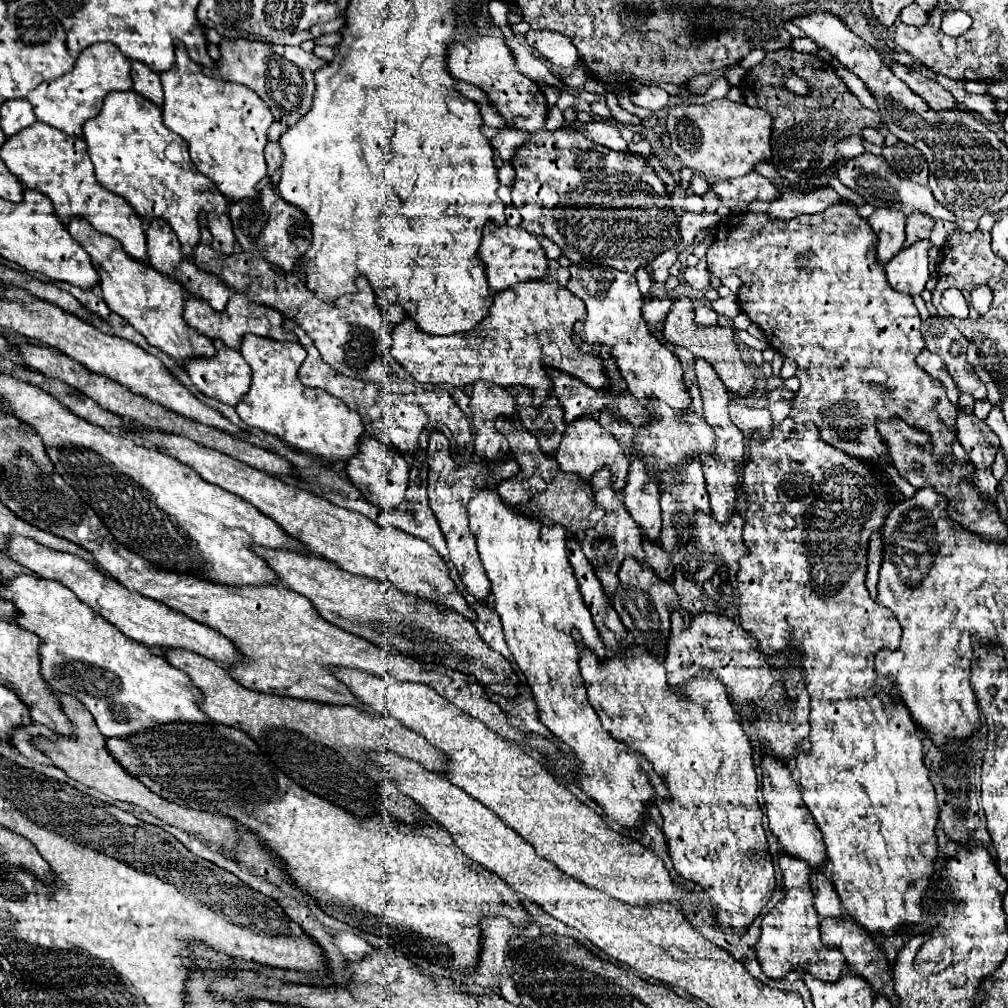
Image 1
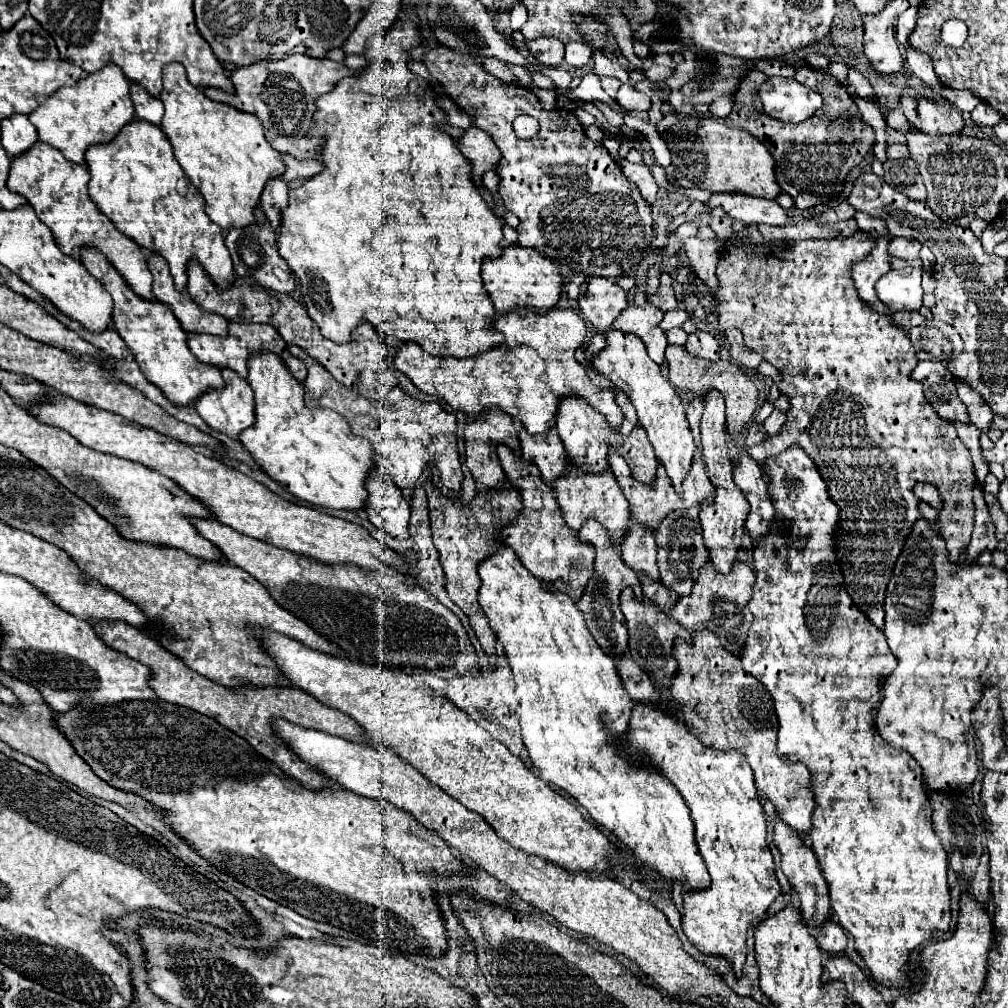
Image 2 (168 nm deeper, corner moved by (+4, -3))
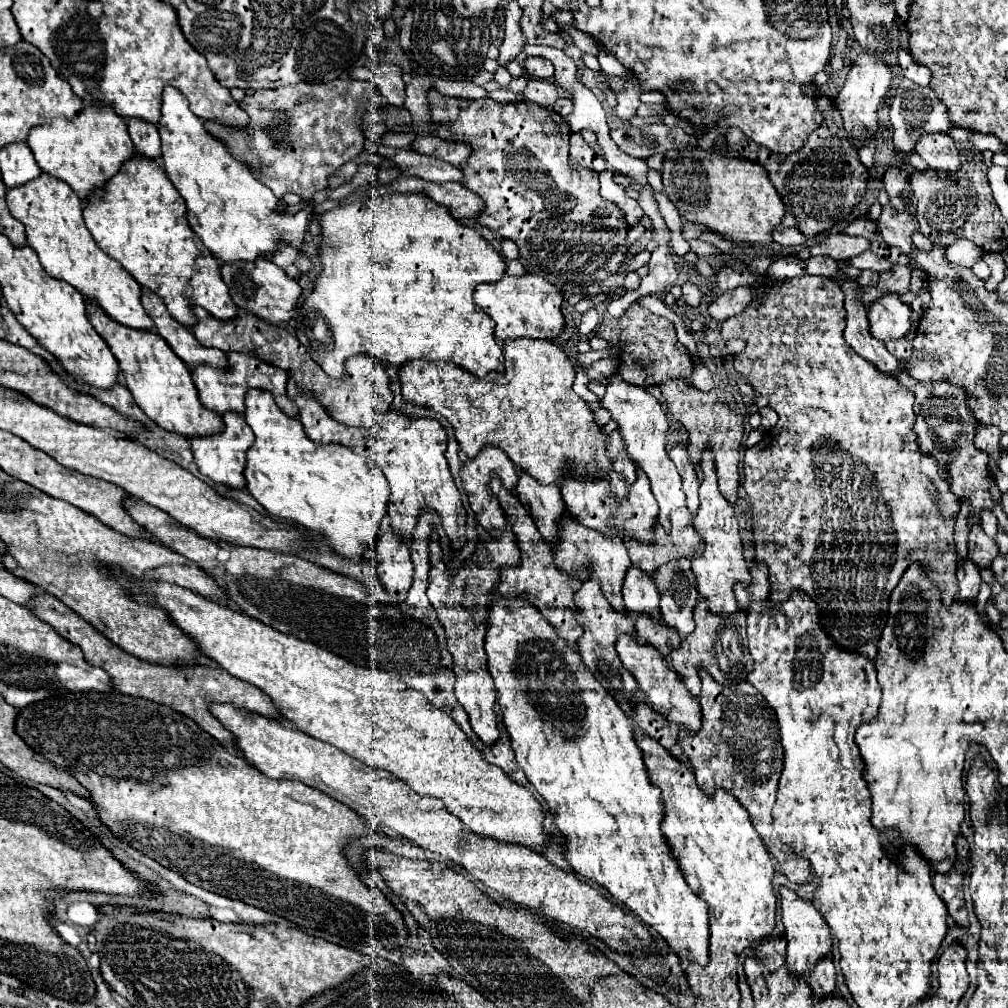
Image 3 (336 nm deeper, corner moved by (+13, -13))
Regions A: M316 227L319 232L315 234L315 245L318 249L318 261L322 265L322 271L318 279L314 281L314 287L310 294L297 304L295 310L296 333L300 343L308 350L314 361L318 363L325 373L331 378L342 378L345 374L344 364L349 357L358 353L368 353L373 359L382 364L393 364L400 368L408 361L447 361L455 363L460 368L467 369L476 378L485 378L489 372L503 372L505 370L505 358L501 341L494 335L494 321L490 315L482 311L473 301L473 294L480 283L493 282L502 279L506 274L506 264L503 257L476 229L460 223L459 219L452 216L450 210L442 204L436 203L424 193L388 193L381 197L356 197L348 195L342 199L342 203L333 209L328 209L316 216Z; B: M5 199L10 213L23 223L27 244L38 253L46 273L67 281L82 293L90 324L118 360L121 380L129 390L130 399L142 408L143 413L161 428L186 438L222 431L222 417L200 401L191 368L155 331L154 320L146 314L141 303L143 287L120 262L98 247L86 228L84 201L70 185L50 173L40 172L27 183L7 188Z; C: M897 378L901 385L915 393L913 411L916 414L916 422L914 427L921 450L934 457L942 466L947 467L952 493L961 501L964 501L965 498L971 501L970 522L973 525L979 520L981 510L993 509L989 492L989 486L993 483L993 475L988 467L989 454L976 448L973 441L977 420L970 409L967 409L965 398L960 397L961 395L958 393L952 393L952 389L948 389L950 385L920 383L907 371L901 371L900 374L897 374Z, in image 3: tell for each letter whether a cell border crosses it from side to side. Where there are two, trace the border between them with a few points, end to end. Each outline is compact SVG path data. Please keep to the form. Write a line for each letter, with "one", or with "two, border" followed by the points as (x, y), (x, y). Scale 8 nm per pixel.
A: one
B: two, border (85, 300), (93, 299), (107, 314), (119, 323), (134, 328), (153, 329)
C: one

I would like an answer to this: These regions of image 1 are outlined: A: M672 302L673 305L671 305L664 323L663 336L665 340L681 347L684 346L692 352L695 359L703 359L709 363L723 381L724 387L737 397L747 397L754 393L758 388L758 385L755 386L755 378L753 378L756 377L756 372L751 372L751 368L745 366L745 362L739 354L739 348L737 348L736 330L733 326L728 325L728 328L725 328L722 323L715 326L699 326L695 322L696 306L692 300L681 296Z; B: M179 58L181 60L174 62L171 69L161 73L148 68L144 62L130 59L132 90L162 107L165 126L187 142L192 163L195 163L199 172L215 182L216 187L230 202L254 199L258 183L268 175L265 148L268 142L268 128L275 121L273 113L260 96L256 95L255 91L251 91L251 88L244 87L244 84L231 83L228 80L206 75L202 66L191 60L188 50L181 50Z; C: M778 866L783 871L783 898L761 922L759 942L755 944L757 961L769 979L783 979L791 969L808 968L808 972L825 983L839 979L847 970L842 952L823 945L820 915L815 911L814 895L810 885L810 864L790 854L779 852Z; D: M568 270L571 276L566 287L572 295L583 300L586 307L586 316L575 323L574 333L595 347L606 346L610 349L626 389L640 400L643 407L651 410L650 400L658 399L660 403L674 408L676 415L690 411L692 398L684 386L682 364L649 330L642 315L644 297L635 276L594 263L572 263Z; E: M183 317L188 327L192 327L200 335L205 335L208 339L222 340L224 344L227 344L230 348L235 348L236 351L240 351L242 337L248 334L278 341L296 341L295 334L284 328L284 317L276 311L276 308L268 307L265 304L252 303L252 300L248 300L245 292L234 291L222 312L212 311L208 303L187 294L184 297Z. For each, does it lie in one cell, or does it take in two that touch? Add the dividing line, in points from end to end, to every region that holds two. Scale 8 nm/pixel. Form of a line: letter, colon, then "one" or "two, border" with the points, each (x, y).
A: one
B: two, border (159, 73), (160, 86), (163, 92), (162, 106)
C: one
D: one
E: one

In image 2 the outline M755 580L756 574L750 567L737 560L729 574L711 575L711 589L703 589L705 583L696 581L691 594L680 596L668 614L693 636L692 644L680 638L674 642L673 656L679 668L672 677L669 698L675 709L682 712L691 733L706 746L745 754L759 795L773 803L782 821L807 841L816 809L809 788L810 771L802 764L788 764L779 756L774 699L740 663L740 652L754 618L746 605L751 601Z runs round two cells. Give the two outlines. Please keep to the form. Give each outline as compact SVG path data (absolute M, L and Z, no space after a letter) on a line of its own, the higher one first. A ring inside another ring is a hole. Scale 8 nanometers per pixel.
M737 560L727 575L711 575L711 589L703 589L703 581L696 581L692 592L680 596L673 610L668 614L681 627L692 633L706 630L717 635L724 649L740 656L743 652L744 642L751 629L753 614L746 608L752 597L756 574L745 563Z
M711 631L694 632L692 644L677 638L674 642L673 656L678 661L678 671L670 683L669 698L675 709L682 712L682 719L690 727L691 733L698 737L706 746L717 750L737 750L745 754L754 774L757 792L765 801L770 801L775 807L776 814L784 823L792 827L807 841L812 828L812 815L816 809L816 801L809 788L810 771L802 764L788 764L777 752L778 719L774 699L768 694L761 682L753 675L747 674L740 663L740 656L730 653L722 647L717 635Z

